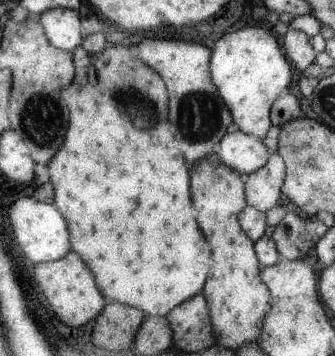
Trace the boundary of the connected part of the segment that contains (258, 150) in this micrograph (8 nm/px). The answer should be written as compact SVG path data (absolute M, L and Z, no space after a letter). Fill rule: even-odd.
M241 130L227 132L217 145L216 153L225 165L246 175L263 167L270 156L262 139Z

